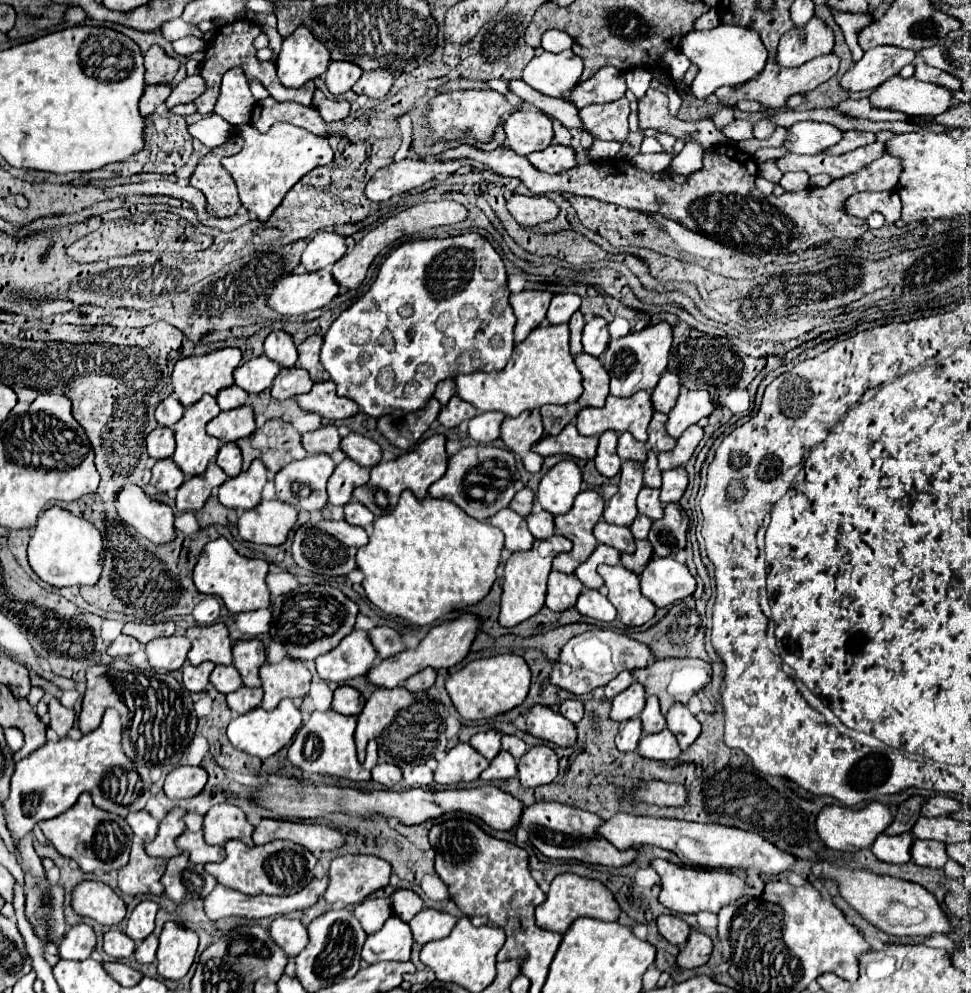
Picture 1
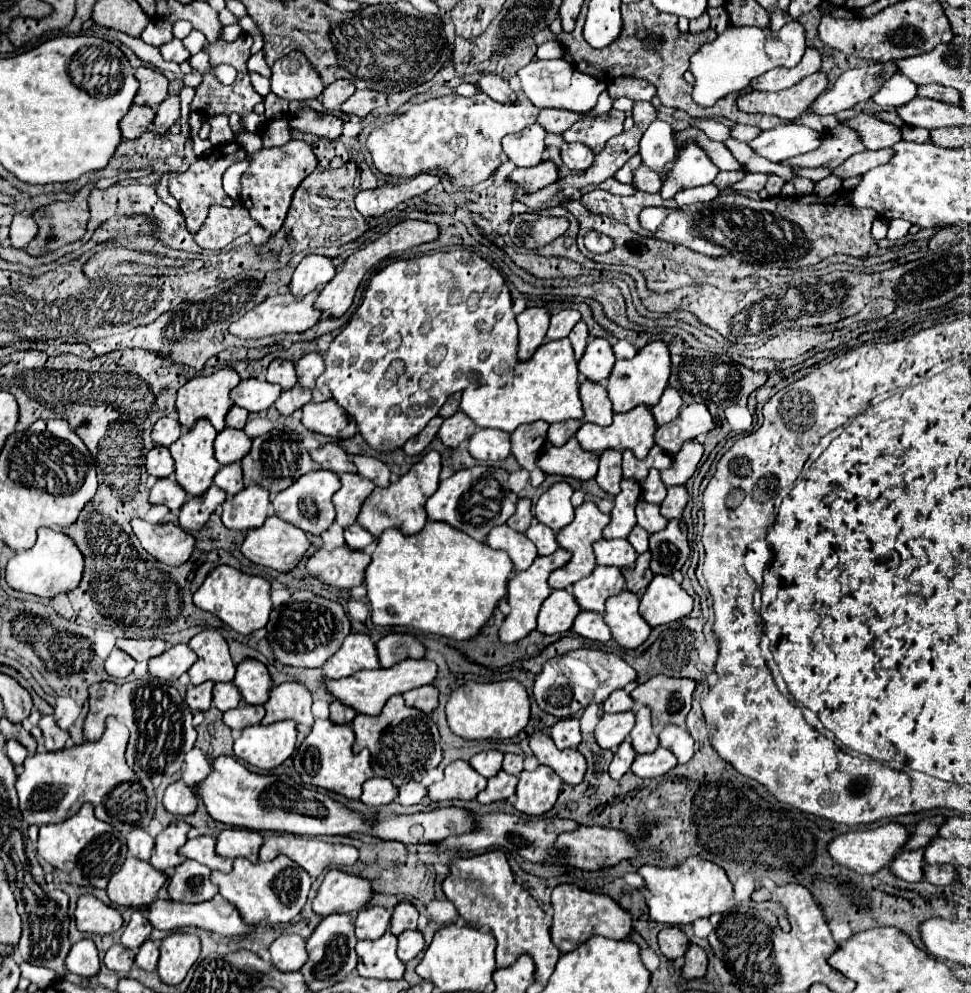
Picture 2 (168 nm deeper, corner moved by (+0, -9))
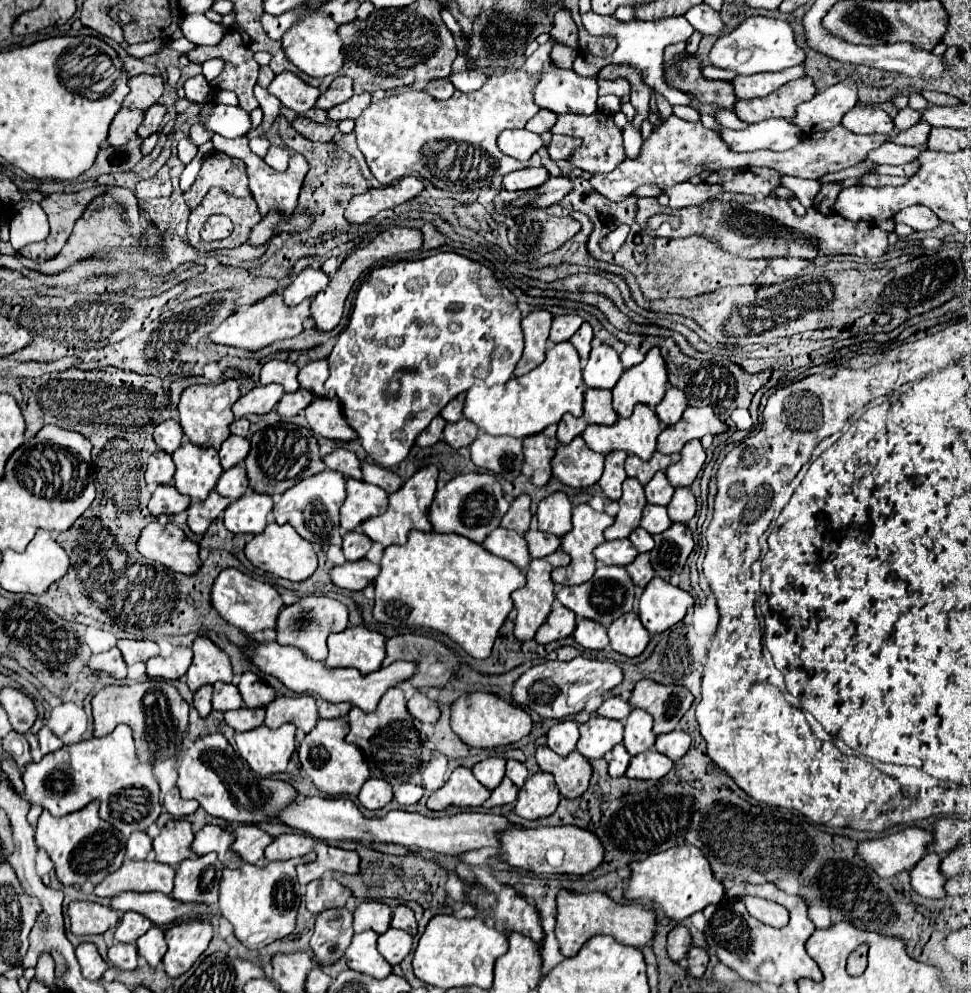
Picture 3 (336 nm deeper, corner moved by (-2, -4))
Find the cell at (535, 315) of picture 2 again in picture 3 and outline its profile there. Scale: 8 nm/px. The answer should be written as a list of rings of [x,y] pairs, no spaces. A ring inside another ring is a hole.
[[[547,310],[529,312],[521,320],[521,328],[525,334],[525,350],[523,350],[523,356],[515,368],[515,376],[523,376],[523,374],[531,372],[533,368],[537,368],[545,360],[551,322],[553,322],[553,314]]]

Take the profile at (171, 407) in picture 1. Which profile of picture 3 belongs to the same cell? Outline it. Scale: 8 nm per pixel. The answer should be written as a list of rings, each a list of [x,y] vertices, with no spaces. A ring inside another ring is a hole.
[[[165,420],[161,424],[155,426],[155,432],[153,432],[153,438],[155,438],[155,444],[159,450],[163,452],[175,452],[183,440],[183,430],[179,426],[179,422],[175,420]]]

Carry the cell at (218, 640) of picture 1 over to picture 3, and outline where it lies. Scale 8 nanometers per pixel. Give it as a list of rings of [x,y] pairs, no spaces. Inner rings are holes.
[[[199,634],[191,646],[193,650],[193,662],[187,670],[187,684],[195,692],[203,684],[215,684],[217,680],[231,682],[231,660],[229,656],[213,644],[205,634]]]

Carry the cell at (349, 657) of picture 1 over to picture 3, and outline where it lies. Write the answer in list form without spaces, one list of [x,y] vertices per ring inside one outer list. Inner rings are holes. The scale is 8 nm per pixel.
[[[363,626],[331,634],[327,646],[329,668],[357,668],[365,674],[379,670],[385,658],[385,636]]]

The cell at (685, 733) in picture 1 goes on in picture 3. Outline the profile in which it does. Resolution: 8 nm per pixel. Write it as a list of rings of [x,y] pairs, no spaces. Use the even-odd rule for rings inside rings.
[[[673,730],[663,736],[657,736],[657,742],[655,742],[655,748],[665,756],[669,756],[673,762],[683,758],[689,746],[691,746],[691,736],[683,730]]]

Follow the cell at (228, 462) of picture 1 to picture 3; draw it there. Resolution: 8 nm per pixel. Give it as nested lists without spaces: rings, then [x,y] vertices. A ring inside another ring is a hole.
[[[239,464],[239,466],[233,466],[229,470],[225,470],[215,486],[215,490],[229,498],[229,500],[237,500],[241,498],[245,492],[247,492],[247,476],[245,476],[245,468]]]

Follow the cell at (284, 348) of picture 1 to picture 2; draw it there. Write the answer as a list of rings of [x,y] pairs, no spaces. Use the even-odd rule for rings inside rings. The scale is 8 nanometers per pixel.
[[[275,359],[271,361],[267,369],[267,381],[281,385],[281,389],[291,389],[297,385],[297,375],[295,375],[295,365],[291,361]]]

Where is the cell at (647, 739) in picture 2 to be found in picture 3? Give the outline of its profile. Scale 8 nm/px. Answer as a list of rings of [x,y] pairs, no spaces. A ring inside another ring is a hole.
[[[633,708],[631,714],[623,720],[623,724],[625,724],[623,744],[631,756],[641,754],[655,744],[655,734],[651,732],[653,720],[641,708],[637,708],[637,710]]]

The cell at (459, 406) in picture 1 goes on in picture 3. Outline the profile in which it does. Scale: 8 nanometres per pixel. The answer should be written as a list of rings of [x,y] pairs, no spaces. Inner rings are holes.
[[[463,418],[459,422],[447,422],[445,430],[443,430],[443,438],[451,448],[463,448],[469,446],[477,436],[477,426]]]

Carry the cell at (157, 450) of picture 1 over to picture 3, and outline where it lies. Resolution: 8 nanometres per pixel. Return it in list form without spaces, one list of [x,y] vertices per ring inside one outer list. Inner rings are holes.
[[[157,450],[151,454],[149,464],[147,464],[147,472],[145,472],[145,480],[153,482],[153,484],[169,484],[173,480],[175,474],[175,464],[171,454]]]

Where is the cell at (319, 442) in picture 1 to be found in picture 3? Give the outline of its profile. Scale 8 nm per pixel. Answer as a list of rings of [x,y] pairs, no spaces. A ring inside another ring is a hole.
[[[335,448],[331,454],[327,454],[323,458],[323,462],[331,470],[337,470],[349,478],[361,480],[361,462],[353,452],[349,452],[345,448]]]

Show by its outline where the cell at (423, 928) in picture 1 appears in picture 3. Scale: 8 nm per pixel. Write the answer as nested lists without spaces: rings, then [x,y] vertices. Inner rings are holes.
[[[389,928],[385,934],[379,936],[379,952],[387,958],[387,962],[401,964],[401,960],[405,956],[411,954],[413,950],[413,936],[409,932],[397,930],[397,928]]]

